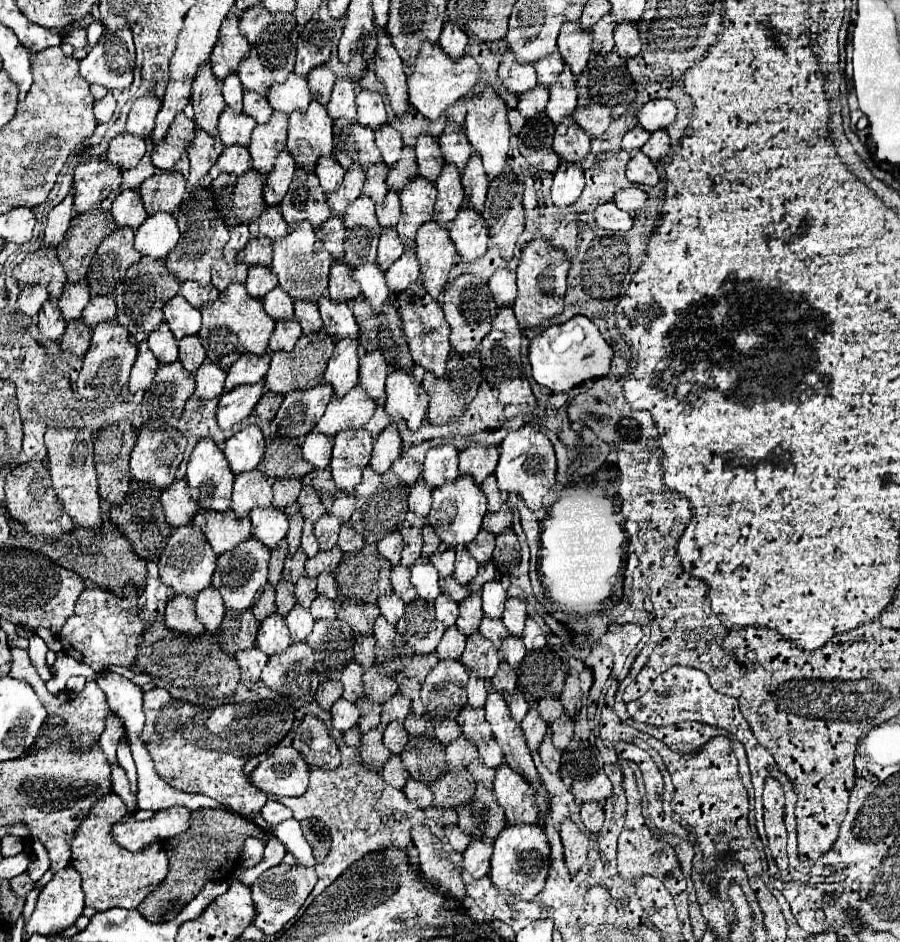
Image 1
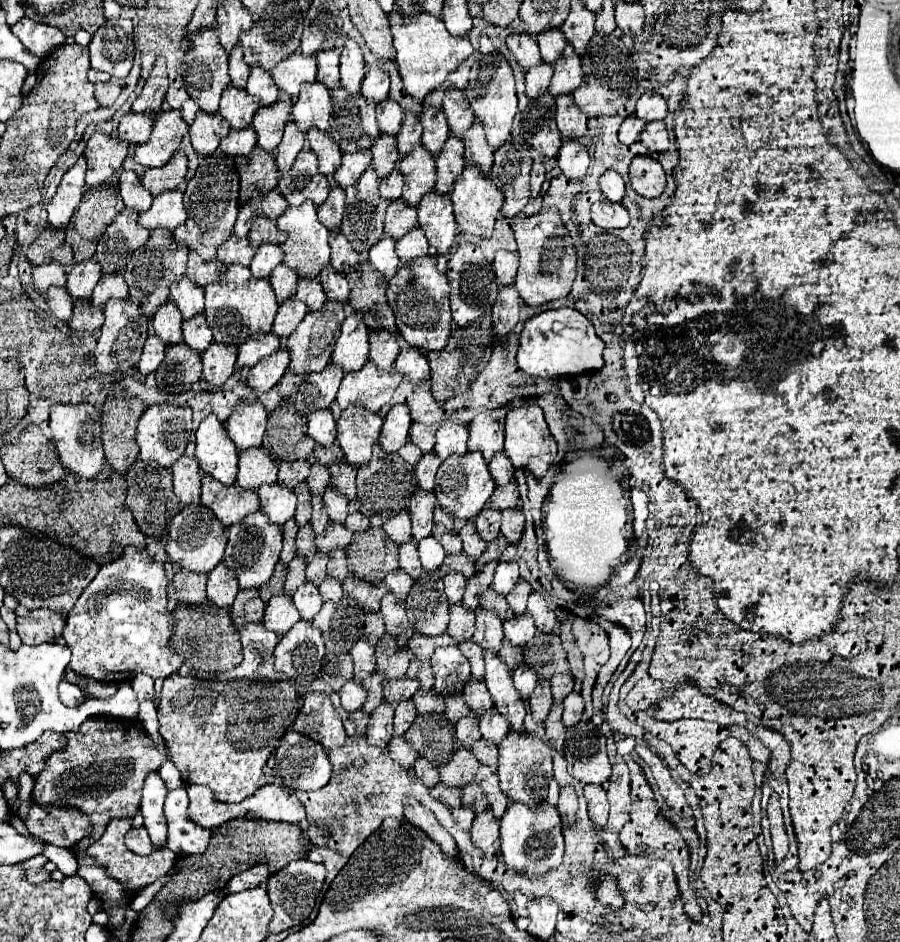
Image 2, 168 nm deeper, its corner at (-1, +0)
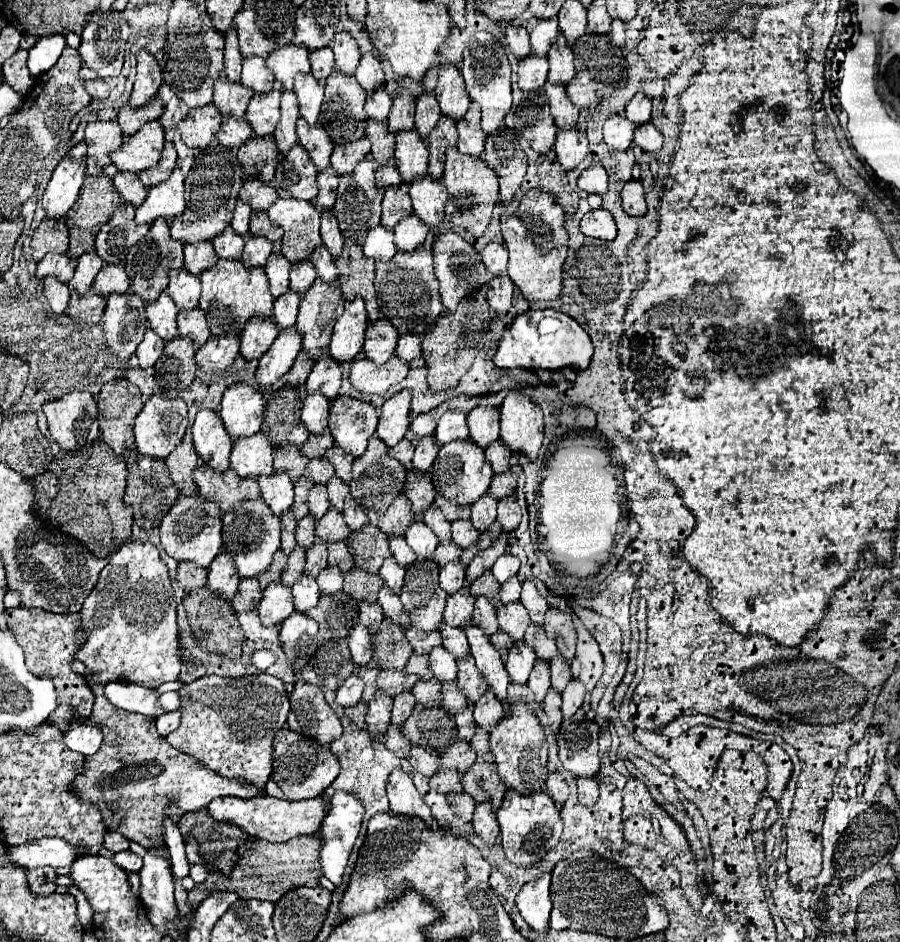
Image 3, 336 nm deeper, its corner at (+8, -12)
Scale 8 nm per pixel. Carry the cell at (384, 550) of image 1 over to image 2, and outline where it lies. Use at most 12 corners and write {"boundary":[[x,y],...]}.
{"boundary":[[410,511],[386,519],[382,527],[398,545],[412,539]]}

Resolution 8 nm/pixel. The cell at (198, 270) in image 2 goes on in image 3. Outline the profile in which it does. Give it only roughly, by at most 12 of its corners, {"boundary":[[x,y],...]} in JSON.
{"boundary":[[211,243],[185,245],[185,269],[201,275],[213,269],[217,255]]}

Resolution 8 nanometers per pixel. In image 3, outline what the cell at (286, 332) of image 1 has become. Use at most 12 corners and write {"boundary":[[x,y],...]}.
{"boundary":[[289,291],[275,301],[271,319],[281,331],[295,325],[301,297]]}

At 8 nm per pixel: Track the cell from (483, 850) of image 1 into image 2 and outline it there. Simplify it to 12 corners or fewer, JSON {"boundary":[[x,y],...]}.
{"boundary":[[490,809],[476,815],[472,843],[486,859],[498,853],[500,825]]}

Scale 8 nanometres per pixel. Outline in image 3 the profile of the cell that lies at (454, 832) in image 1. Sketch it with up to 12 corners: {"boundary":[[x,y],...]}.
{"boundary":[[451,795],[451,809],[469,823],[475,811],[473,797]]}

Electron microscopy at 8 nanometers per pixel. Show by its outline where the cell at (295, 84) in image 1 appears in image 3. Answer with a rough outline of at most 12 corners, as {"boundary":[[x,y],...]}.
{"boundary":[[293,43],[273,51],[265,65],[285,91],[309,73],[309,51]]}

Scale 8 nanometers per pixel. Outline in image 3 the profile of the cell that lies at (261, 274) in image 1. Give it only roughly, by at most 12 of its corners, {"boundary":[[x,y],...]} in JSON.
{"boundary":[[247,239],[245,269],[265,267],[271,255],[267,239]]}

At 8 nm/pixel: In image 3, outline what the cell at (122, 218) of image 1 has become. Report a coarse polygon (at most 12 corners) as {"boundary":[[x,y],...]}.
{"boundary":[[119,171],[113,177],[121,199],[139,207],[147,197],[137,175]]}

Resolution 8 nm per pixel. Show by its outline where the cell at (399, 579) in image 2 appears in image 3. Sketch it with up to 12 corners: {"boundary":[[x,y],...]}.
{"boundary":[[393,557],[387,559],[379,575],[385,587],[399,595],[405,569]]}

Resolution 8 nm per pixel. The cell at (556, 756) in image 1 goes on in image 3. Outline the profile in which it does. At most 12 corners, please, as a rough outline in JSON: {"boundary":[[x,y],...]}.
{"boundary":[[553,689],[543,701],[551,731],[561,725],[561,695]]}

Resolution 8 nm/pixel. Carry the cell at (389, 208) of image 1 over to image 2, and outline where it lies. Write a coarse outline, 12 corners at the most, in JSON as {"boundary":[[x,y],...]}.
{"boundary":[[394,169],[380,181],[380,195],[388,201],[402,197],[402,173]]}

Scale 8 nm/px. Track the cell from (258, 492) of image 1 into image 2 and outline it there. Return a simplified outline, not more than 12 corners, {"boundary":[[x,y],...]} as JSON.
{"boundary":[[264,447],[240,451],[238,485],[274,483],[278,463]]}

